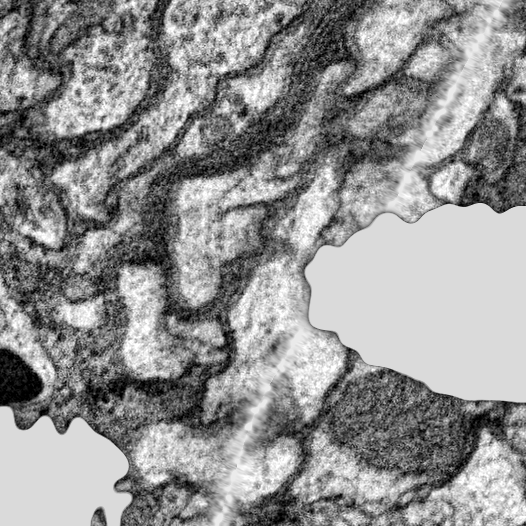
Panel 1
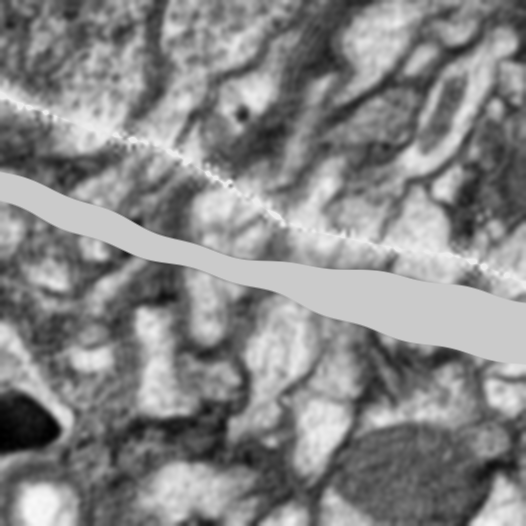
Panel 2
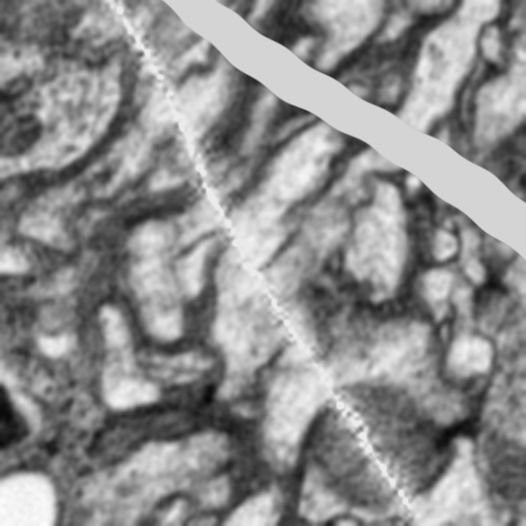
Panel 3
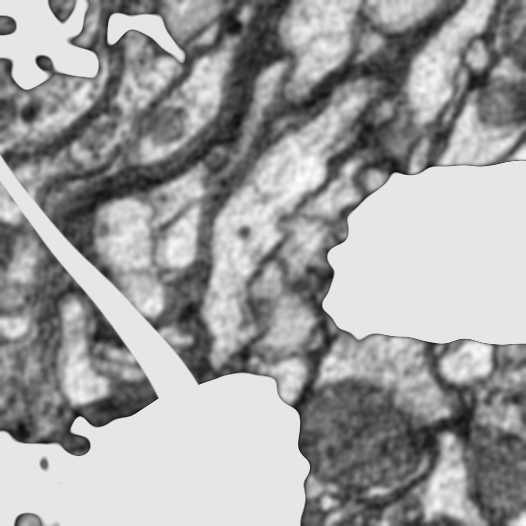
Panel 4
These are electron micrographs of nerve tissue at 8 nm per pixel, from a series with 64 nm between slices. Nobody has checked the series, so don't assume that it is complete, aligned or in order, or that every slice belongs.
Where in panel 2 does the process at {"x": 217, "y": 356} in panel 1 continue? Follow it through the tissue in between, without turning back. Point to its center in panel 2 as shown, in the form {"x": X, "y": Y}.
{"x": 214, "y": 391}

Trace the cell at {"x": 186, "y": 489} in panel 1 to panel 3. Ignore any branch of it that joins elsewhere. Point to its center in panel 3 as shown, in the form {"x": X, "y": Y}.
{"x": 170, "y": 521}

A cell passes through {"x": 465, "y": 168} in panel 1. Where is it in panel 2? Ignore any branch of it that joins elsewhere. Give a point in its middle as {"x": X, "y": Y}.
{"x": 445, "y": 185}

